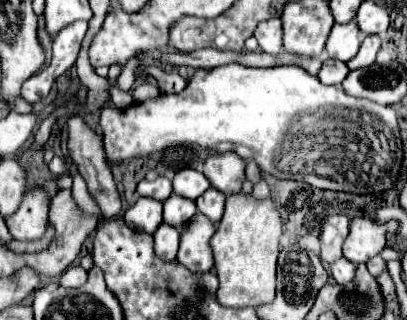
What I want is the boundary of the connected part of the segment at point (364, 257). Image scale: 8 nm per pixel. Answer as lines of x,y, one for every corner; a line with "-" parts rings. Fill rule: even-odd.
355,217
349,225
349,235
343,243
343,255
359,265
379,255
385,247
385,227
369,217

